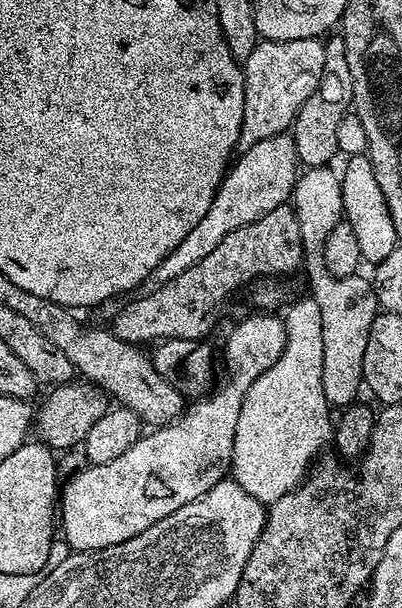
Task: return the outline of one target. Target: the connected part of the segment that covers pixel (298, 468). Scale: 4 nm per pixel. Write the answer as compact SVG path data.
M312 297L299 299L283 318L283 353L247 391L232 445L233 481L266 505L302 482L319 451L332 440L333 415L322 383L323 319L319 305Z

